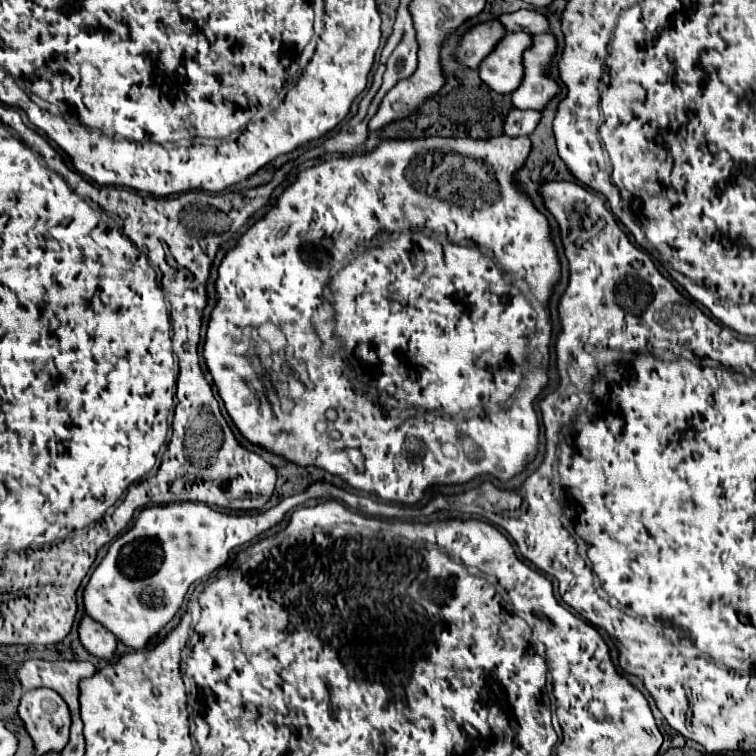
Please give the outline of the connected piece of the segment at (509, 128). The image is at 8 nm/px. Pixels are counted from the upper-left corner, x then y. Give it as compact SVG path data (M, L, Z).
M514 108L512 114L506 118L506 134L508 136L530 136L540 124L540 118L542 118L540 112Z

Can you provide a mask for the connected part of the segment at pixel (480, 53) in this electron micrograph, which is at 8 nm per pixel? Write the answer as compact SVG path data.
M488 20L484 24L474 26L462 40L458 56L462 60L464 66L468 68L478 68L482 64L482 60L496 50L496 46L500 44L500 40L506 36L506 28L502 26L502 22L496 20Z

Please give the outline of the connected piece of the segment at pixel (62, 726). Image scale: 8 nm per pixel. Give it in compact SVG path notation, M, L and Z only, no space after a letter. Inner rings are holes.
M36 688L22 694L18 714L32 736L36 752L62 750L70 736L70 710L56 690Z

